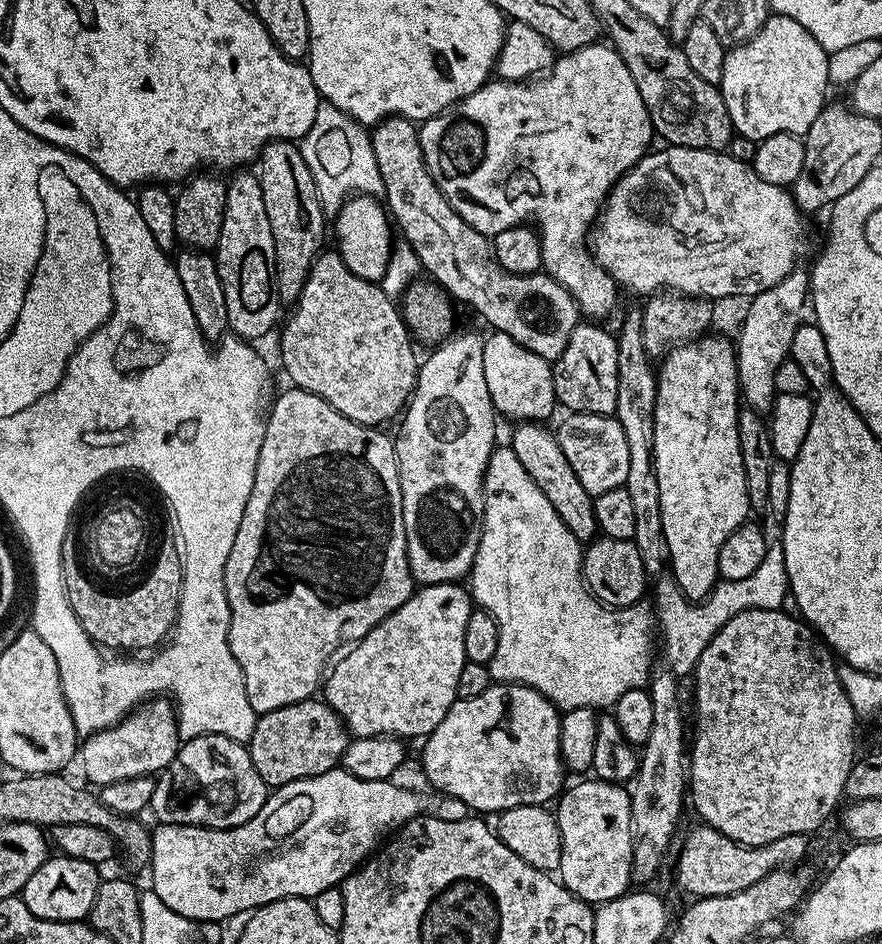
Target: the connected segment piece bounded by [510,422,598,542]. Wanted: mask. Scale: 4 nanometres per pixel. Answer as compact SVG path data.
M520 422L513 428L516 429L512 432L510 447L514 450L514 454L518 454L518 462L522 462L526 474L534 478L538 490L546 494L550 506L558 510L558 518L566 522L566 530L570 530L570 534L574 534L574 538L578 538L581 542L595 540L598 529L592 505L594 497L584 489L582 482L578 482L578 474L574 474L570 462L566 462L566 454L562 454L562 446L558 446L555 431L540 422Z

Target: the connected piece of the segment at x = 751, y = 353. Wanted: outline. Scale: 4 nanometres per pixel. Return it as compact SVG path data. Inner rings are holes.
M796 267L782 282L762 290L762 294L747 301L748 313L740 324L740 337L735 337L736 377L740 394L747 407L761 414L771 413L778 395L774 386L774 373L784 360L789 359L794 342L794 330L802 323L803 312L810 300L810 276L803 267Z

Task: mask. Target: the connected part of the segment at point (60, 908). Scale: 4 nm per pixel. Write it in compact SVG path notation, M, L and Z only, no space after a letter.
M59 854L49 855L48 861L26 882L22 899L30 914L43 920L70 922L83 921L94 906L94 898L100 889L101 869L97 865L86 862L82 858L70 858Z

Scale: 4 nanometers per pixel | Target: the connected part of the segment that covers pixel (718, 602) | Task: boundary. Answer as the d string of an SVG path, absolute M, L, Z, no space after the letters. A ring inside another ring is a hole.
M780 542L769 543L766 558L754 574L737 580L720 580L712 588L712 593L699 602L687 600L682 590L676 585L671 575L664 574L655 581L656 584L656 620L660 623L660 632L664 635L664 656L668 659L667 667L677 677L695 673L698 658L702 658L702 650L710 646L710 638L730 622L738 614L751 608L758 610L783 609L784 596L789 595L788 575L786 574L786 558L784 545Z

